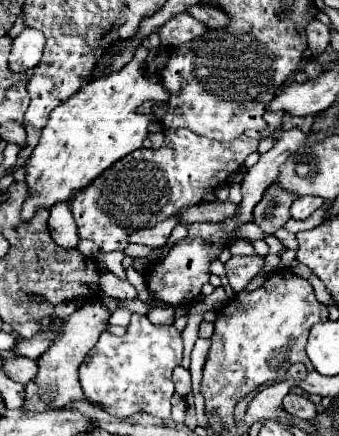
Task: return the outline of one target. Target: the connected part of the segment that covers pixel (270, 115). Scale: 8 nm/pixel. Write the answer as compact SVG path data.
M265 111L263 117L269 126L266 130L260 132L261 137L262 138L274 137L274 132L280 126L283 116L284 116L283 111L278 112Z

